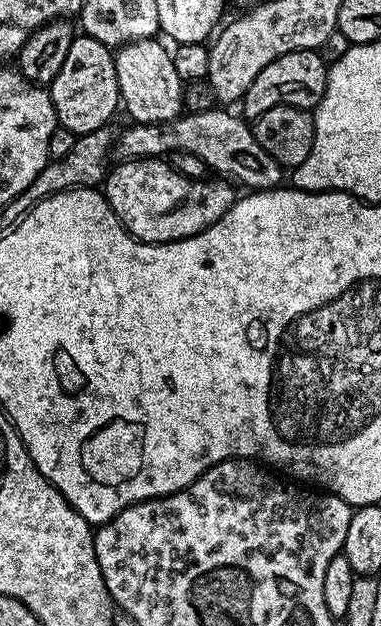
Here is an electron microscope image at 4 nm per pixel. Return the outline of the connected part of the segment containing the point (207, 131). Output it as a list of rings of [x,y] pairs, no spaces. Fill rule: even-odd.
[[[214,108],[209,111],[193,113],[184,113],[178,118],[174,118],[171,122],[162,122],[161,124],[141,124],[140,122],[128,125],[128,130],[118,135],[115,139],[114,157],[119,160],[130,160],[132,158],[163,158],[175,153],[191,153],[197,156],[198,160],[203,160],[207,165],[208,171],[219,174],[220,179],[226,180],[236,187],[242,188],[247,192],[256,190],[273,190],[284,185],[283,174],[284,167],[277,164],[277,160],[273,160],[273,156],[269,156],[269,152],[265,152],[265,148],[261,148],[261,144],[257,144],[255,139],[255,131],[238,113],[230,114],[230,109]]]

